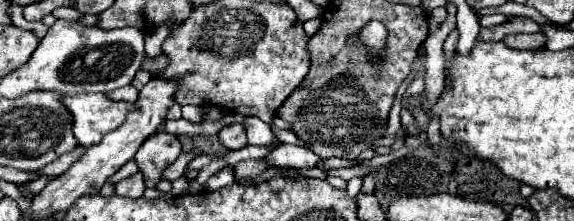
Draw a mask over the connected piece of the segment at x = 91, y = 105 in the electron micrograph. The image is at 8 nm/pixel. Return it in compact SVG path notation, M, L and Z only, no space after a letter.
M77 94L63 100L71 110L75 124L73 132L81 146L99 144L101 138L115 128L119 128L131 110L137 110L135 104L115 102L105 94Z

